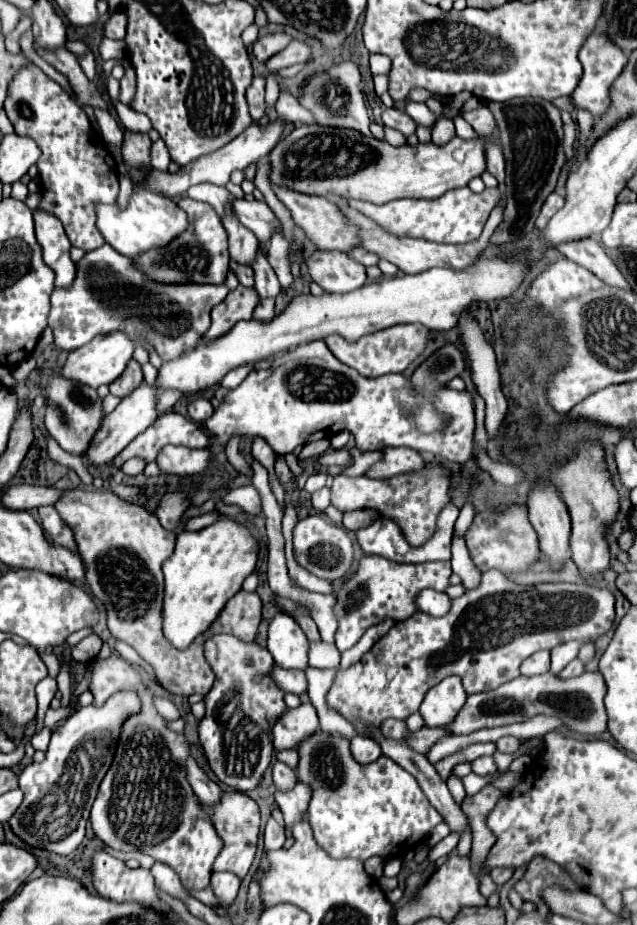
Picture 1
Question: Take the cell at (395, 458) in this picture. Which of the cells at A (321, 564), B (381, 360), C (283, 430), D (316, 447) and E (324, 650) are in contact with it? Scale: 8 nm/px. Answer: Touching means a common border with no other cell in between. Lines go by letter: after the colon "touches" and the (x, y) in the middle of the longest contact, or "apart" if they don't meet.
A: apart
B: apart
C: touches (397, 446)
D: apart
E: apart

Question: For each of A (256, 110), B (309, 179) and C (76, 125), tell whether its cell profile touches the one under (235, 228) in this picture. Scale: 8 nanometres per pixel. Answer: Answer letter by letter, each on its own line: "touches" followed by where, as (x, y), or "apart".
A: apart
B: apart
C: apart

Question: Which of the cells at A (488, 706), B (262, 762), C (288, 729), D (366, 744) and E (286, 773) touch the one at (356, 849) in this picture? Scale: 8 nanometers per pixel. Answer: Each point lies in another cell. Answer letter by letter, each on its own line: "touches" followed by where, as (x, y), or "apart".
A: apart
B: apart
C: touches (308, 738)
D: touches (357, 761)
E: touches (296, 775)

